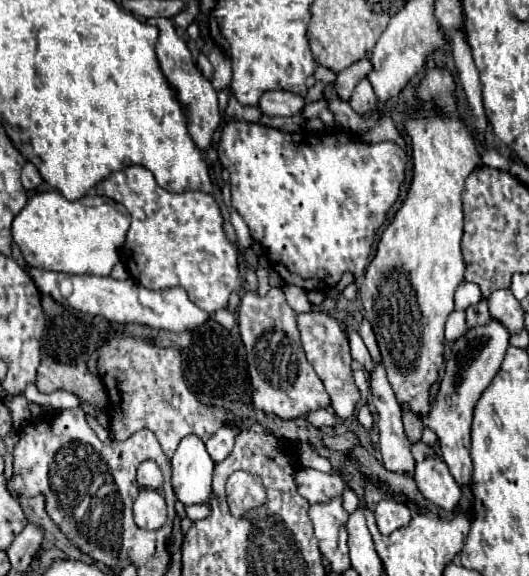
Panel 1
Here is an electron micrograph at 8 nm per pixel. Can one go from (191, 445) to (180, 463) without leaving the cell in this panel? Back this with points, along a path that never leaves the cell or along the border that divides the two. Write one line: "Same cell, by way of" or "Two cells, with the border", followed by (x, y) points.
Same cell, by way of (190, 455)

